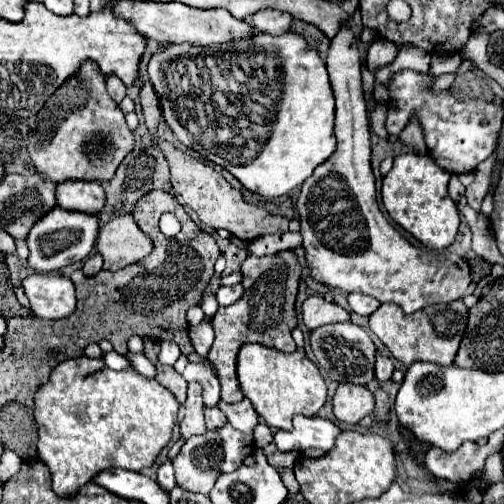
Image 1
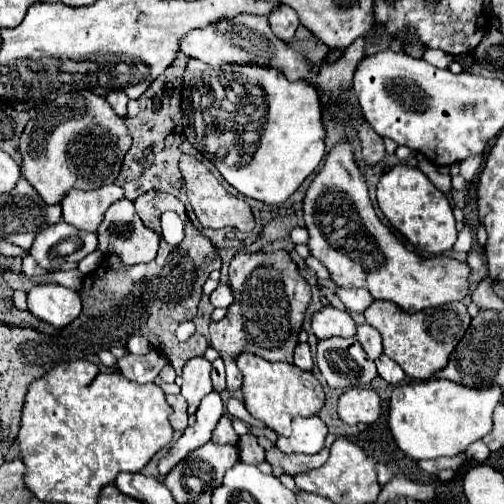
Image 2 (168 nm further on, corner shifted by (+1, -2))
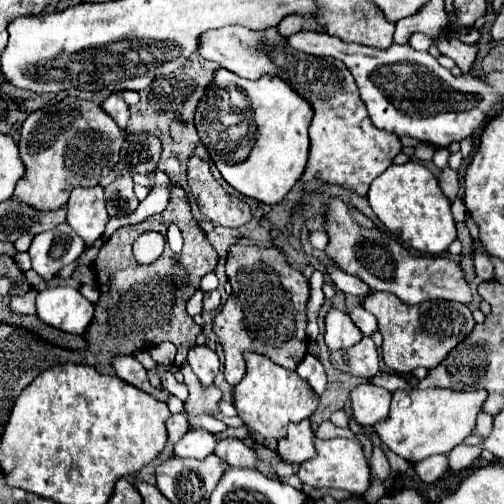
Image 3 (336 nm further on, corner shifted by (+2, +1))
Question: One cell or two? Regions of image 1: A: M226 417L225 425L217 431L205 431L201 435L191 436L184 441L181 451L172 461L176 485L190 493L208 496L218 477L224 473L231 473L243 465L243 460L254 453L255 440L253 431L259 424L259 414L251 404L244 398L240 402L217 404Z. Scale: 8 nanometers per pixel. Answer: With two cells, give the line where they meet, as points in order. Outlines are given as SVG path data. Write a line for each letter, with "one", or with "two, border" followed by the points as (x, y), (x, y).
A: one

